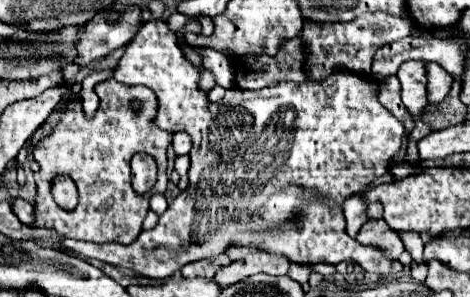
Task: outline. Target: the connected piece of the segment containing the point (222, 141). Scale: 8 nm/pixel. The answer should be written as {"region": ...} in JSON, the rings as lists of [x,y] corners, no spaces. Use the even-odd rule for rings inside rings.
{"region":[[[147,21],[135,39],[127,45],[125,55],[121,57],[115,79],[119,83],[127,85],[147,85],[153,89],[159,99],[159,111],[157,111],[157,127],[177,133],[185,131],[193,139],[191,149],[191,169],[189,169],[189,187],[167,207],[167,211],[159,217],[157,225],[149,231],[143,231],[131,247],[119,247],[117,243],[111,245],[97,245],[97,243],[79,243],[71,239],[53,239],[45,241],[51,245],[61,245],[71,251],[79,251],[83,257],[93,257],[109,265],[133,265],[133,269],[145,277],[151,279],[167,279],[173,273],[181,271],[183,265],[213,257],[219,253],[225,253],[231,241],[239,241],[243,245],[255,245],[263,247],[267,251],[273,251],[277,255],[289,257],[289,263],[301,263],[301,265],[317,265],[317,263],[331,263],[337,265],[341,261],[351,261],[363,267],[363,271],[369,273],[399,273],[403,271],[403,265],[399,261],[389,261],[379,249],[365,247],[351,239],[345,233],[345,219],[343,215],[331,215],[327,207],[311,207],[307,211],[307,223],[303,223],[303,231],[295,231],[295,235],[279,235],[275,239],[273,235],[251,235],[243,231],[243,223],[247,223],[249,215],[265,203],[267,195],[271,191],[285,187],[287,183],[303,183],[305,187],[319,187],[323,193],[329,193],[331,199],[335,199],[337,207],[343,205],[343,201],[363,191],[367,185],[371,185],[377,177],[387,173],[387,167],[391,159],[401,149],[401,139],[405,133],[405,127],[401,121],[397,121],[377,99],[375,91],[377,85],[369,79],[363,79],[355,73],[333,73],[331,79],[323,83],[277,83],[275,87],[263,89],[263,91],[241,91],[236,87],[226,90],[224,98],[219,103],[209,103],[207,95],[199,91],[199,69],[193,67],[192,63],[185,59],[183,52],[177,47],[175,35],[167,29],[165,21]],[[211,169],[223,169],[223,179],[217,177]],[[75,245],[87,245],[89,251],[75,249]]]}

